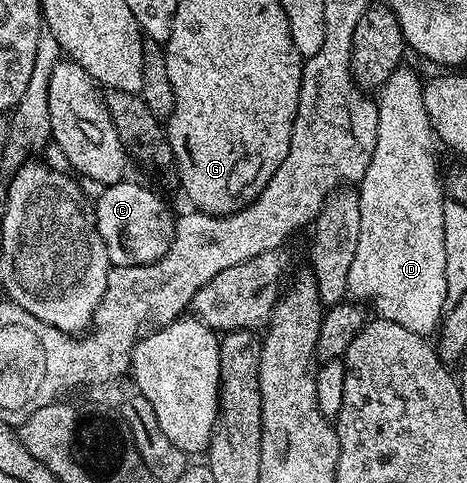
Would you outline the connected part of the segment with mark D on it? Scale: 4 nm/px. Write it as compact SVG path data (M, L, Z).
M399 67L392 71L392 75L388 75L388 79L382 84L382 88L377 90L376 104L378 107L378 130L376 131L376 147L372 151L372 163L368 163L368 171L364 171L361 181L357 182L356 192L358 194L358 202L360 203L360 239L356 239L356 255L352 255L352 267L348 267L348 283L346 284L346 292L355 302L365 303L371 310L375 309L379 318L391 321L392 323L400 323L400 327L408 327L408 331L416 331L423 335L430 335L430 332L439 328L440 322L444 316L444 310L447 308L446 293L445 293L445 237L444 237L444 185L440 180L440 173L438 177L438 165L434 162L434 145L436 146L435 133L433 127L430 126L428 113L424 107L423 78L418 78L412 70L407 67Z

